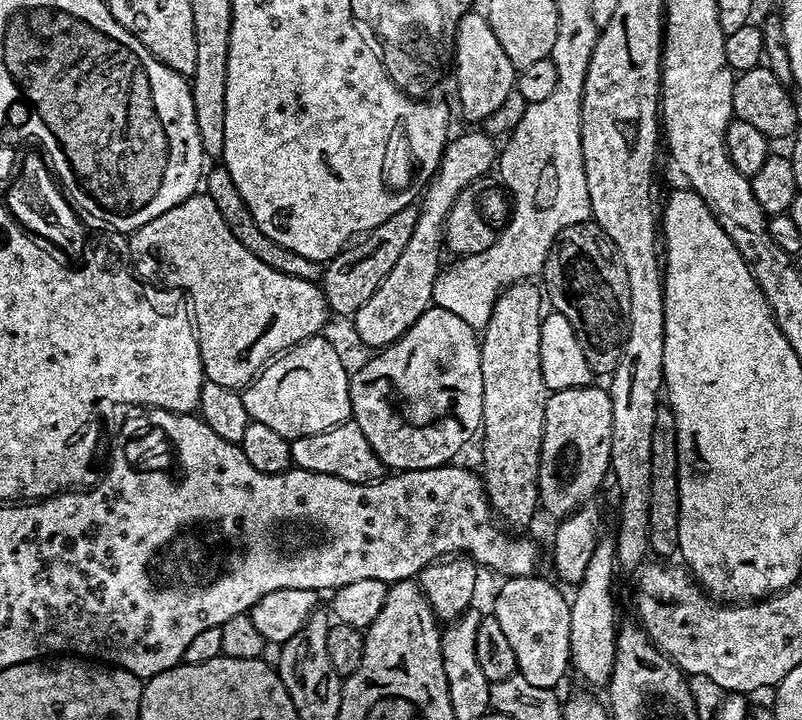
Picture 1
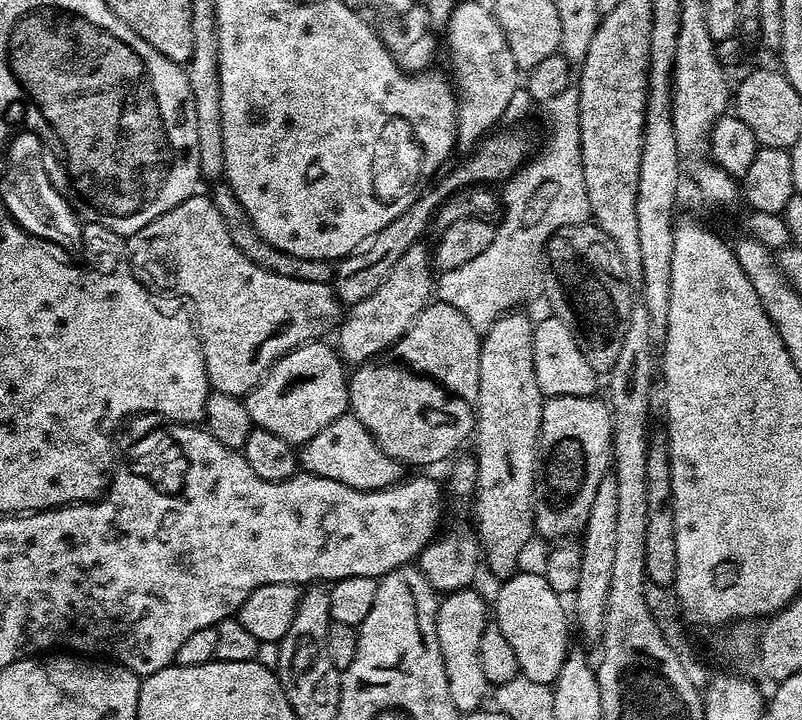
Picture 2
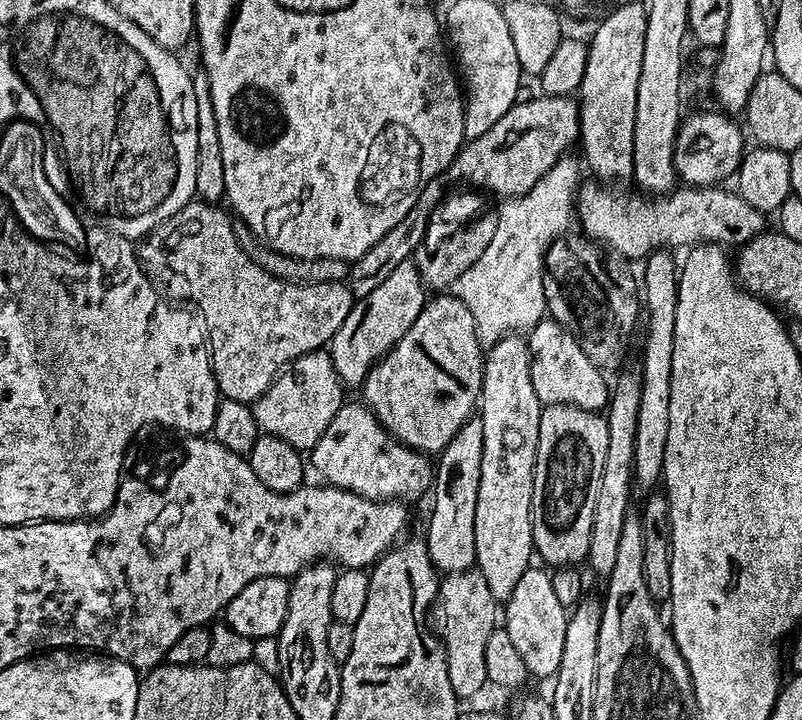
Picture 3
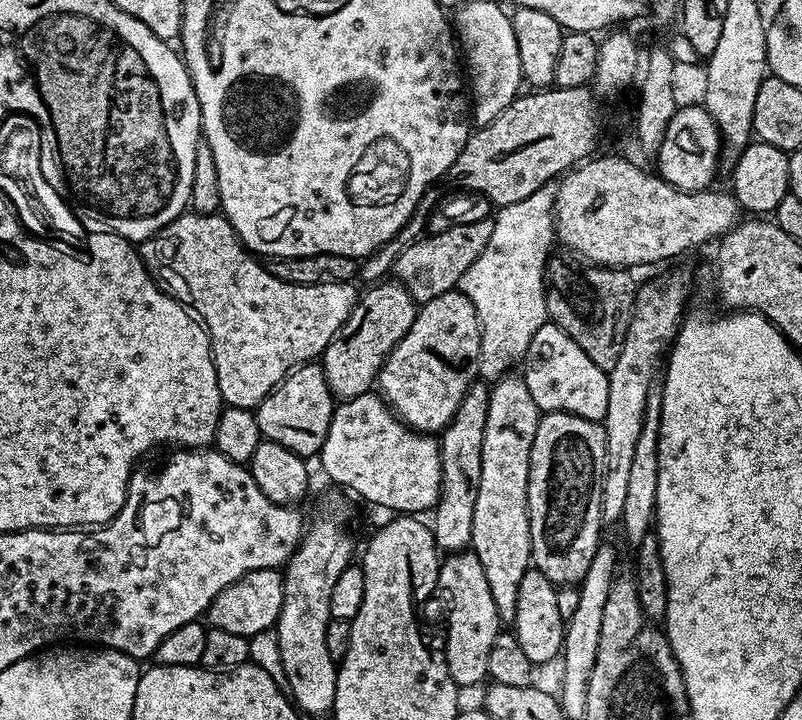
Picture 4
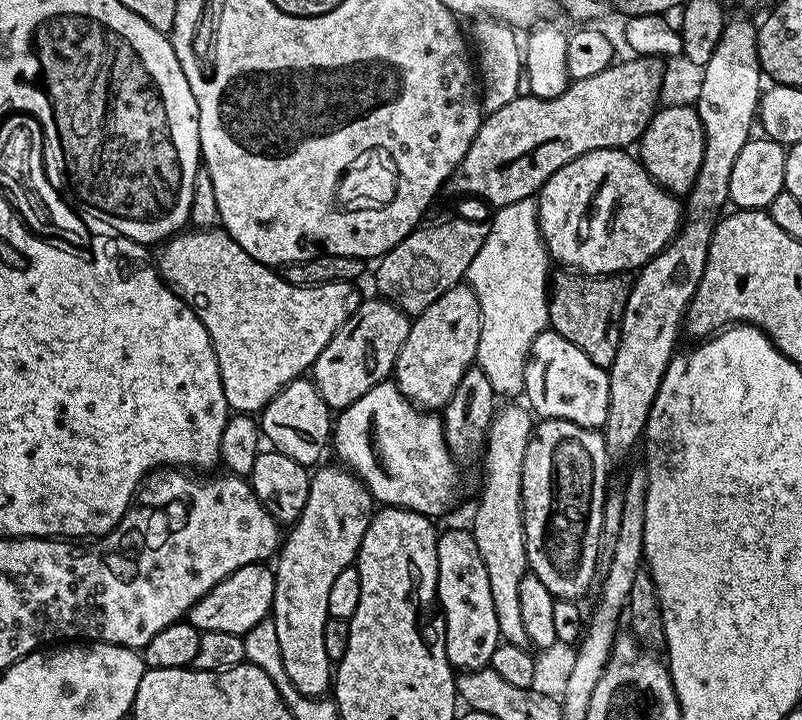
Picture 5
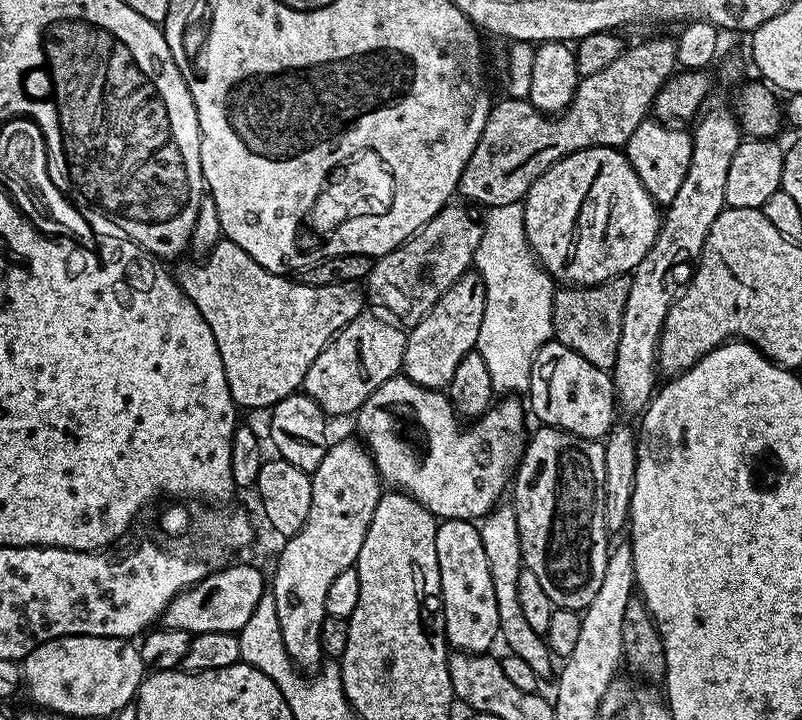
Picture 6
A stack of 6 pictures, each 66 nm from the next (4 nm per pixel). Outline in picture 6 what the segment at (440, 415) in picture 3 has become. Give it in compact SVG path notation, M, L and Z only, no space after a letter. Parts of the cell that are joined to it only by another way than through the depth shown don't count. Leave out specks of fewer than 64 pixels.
M475 270L463 272L434 302L434 306L417 324L411 325L407 333L406 354L404 355L403 375L423 388L447 389L450 378L454 378L454 368L467 352L476 347L478 330L482 326L482 318L486 310L486 286L480 273Z

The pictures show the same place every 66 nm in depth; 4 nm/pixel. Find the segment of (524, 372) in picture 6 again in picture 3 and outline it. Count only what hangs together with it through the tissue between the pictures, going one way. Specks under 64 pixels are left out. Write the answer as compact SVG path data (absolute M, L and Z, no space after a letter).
M561 158L552 168L547 168L526 194L501 203L504 205L498 208L498 230L494 230L490 246L486 246L482 258L478 258L478 262L474 262L474 266L456 280L454 294L468 307L470 314L474 314L476 337L480 339L481 349L494 347L503 336L527 333L538 321L545 319L544 251L557 236L569 231L568 223L574 220L576 193L582 180L575 162L568 159Z

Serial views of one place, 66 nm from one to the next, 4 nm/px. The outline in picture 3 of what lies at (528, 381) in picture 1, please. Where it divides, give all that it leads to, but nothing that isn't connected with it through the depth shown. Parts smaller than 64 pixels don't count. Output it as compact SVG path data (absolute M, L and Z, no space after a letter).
M520 334L503 336L484 356L484 381L478 401L478 419L482 422L482 482L478 482L478 510L474 510L474 550L475 567L482 578L486 578L486 586L490 586L490 594L494 594L497 602L507 602L510 594L514 594L514 586L518 586L522 574L526 574L534 560L532 483L542 405L538 394L534 394L531 365L527 339Z

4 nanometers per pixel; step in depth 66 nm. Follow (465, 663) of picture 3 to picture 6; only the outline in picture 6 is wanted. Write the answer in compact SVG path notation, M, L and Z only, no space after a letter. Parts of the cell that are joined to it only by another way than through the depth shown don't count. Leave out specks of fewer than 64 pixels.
M440 520L436 525L436 549L440 571L440 599L444 614L444 631L448 643L457 652L487 653L500 635L498 626L498 602L494 602L494 582L490 578L490 562L486 562L486 550L482 550L479 527L472 520Z

